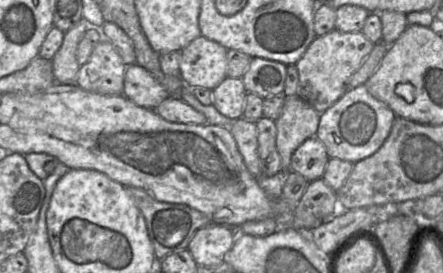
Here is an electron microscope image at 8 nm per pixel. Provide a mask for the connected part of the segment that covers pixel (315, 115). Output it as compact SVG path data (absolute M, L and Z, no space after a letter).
M299 96L284 97L282 111L276 124L276 146L281 159L281 171L289 172L293 152L308 138L316 135L320 114Z

